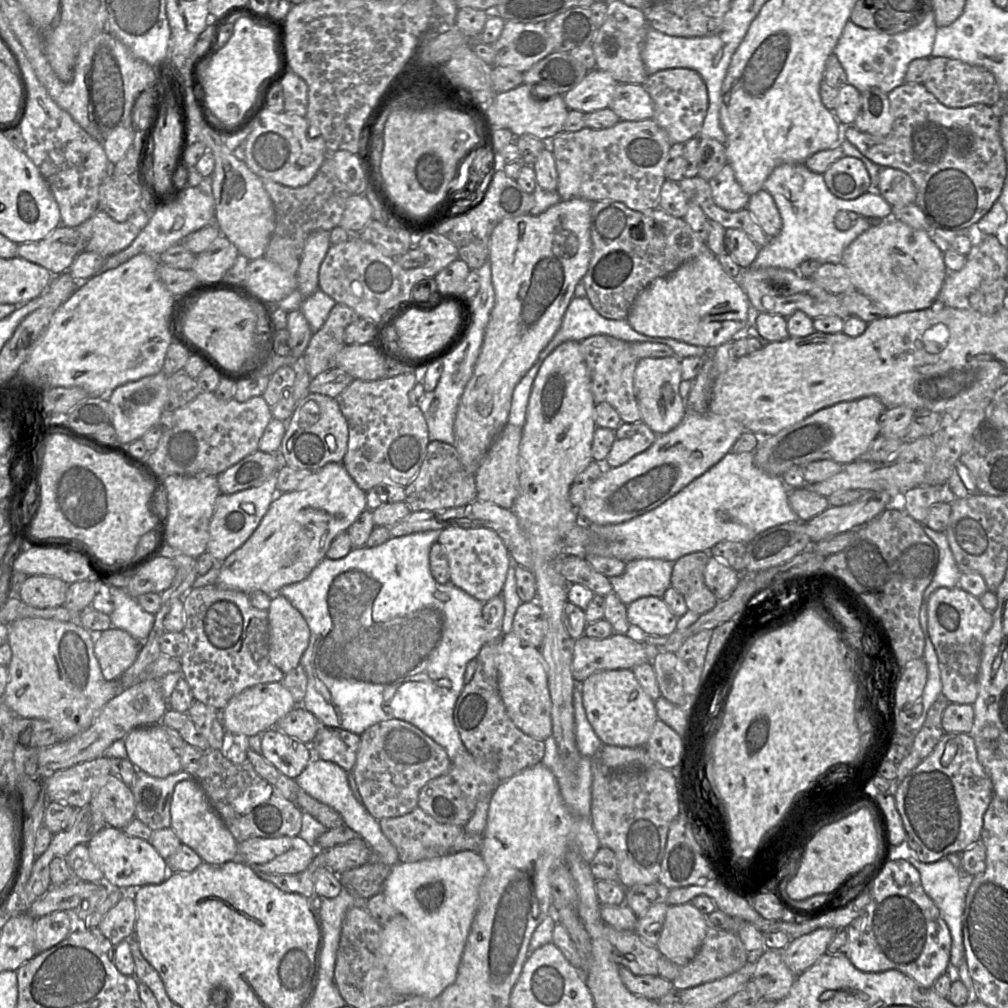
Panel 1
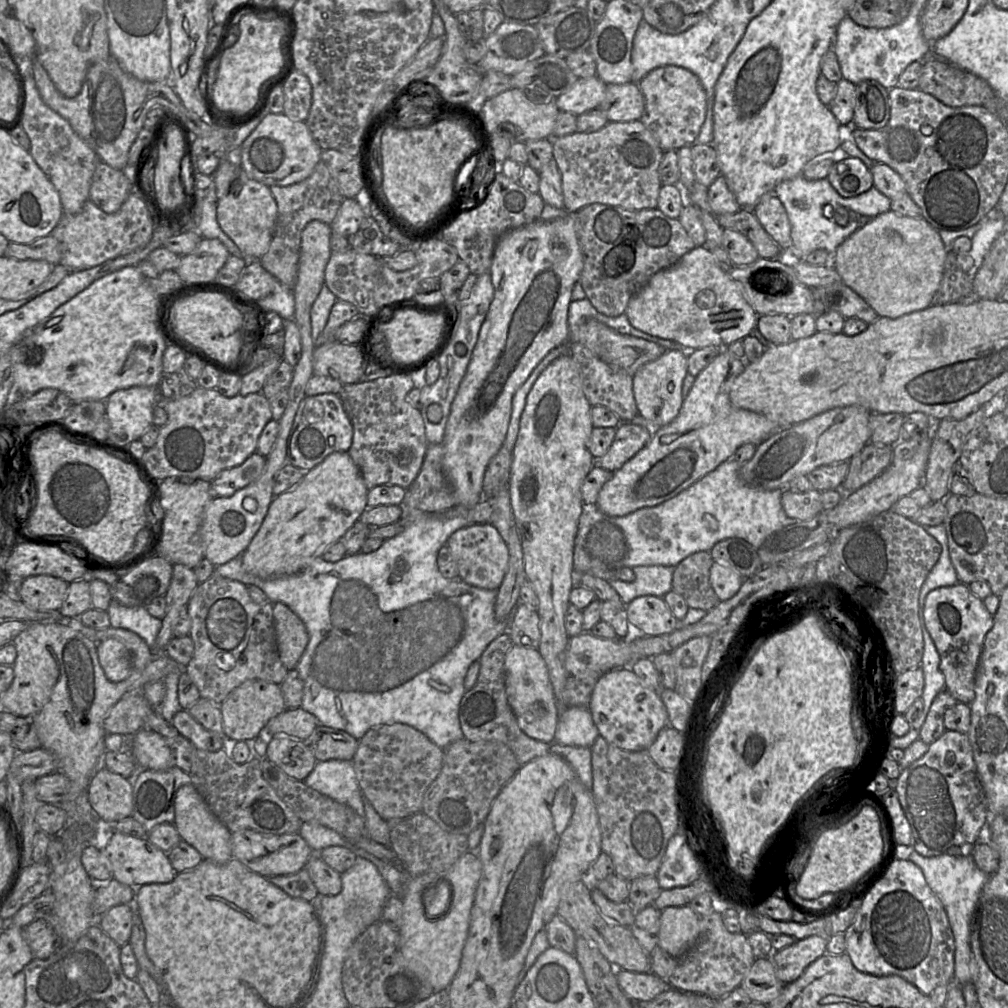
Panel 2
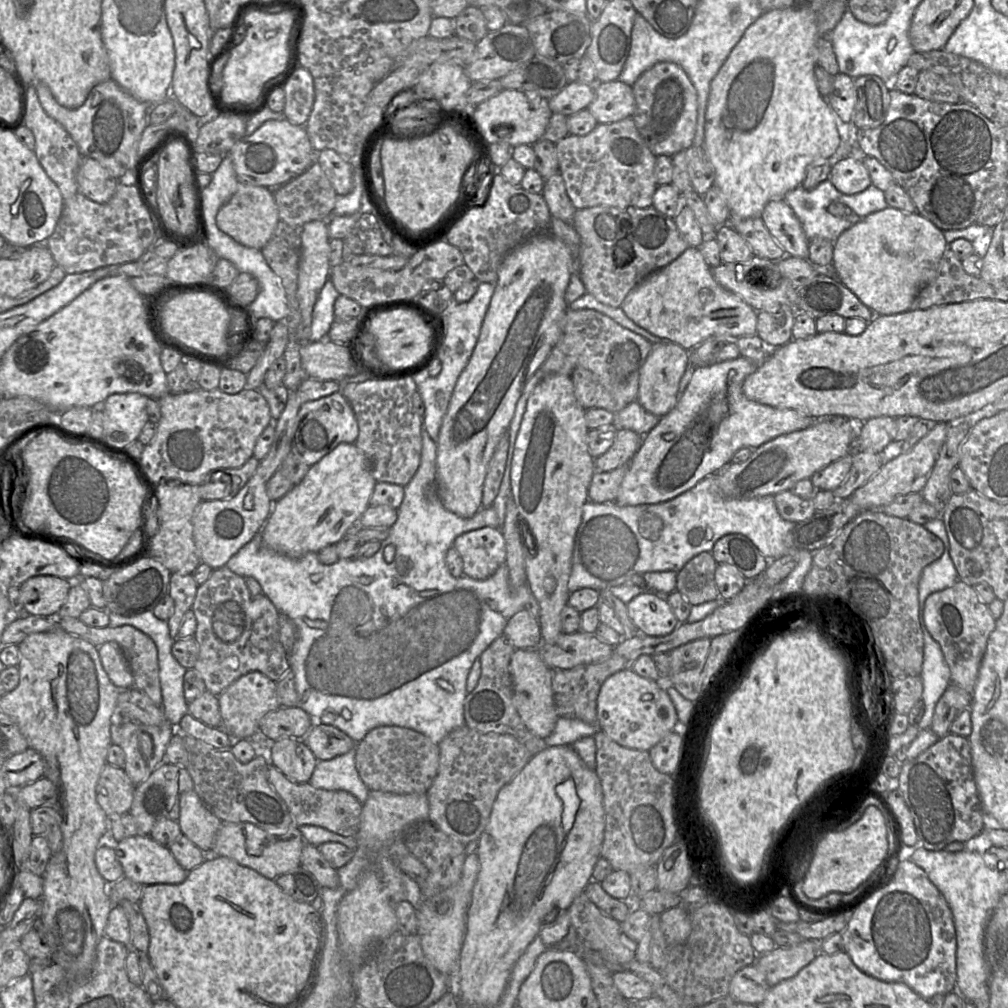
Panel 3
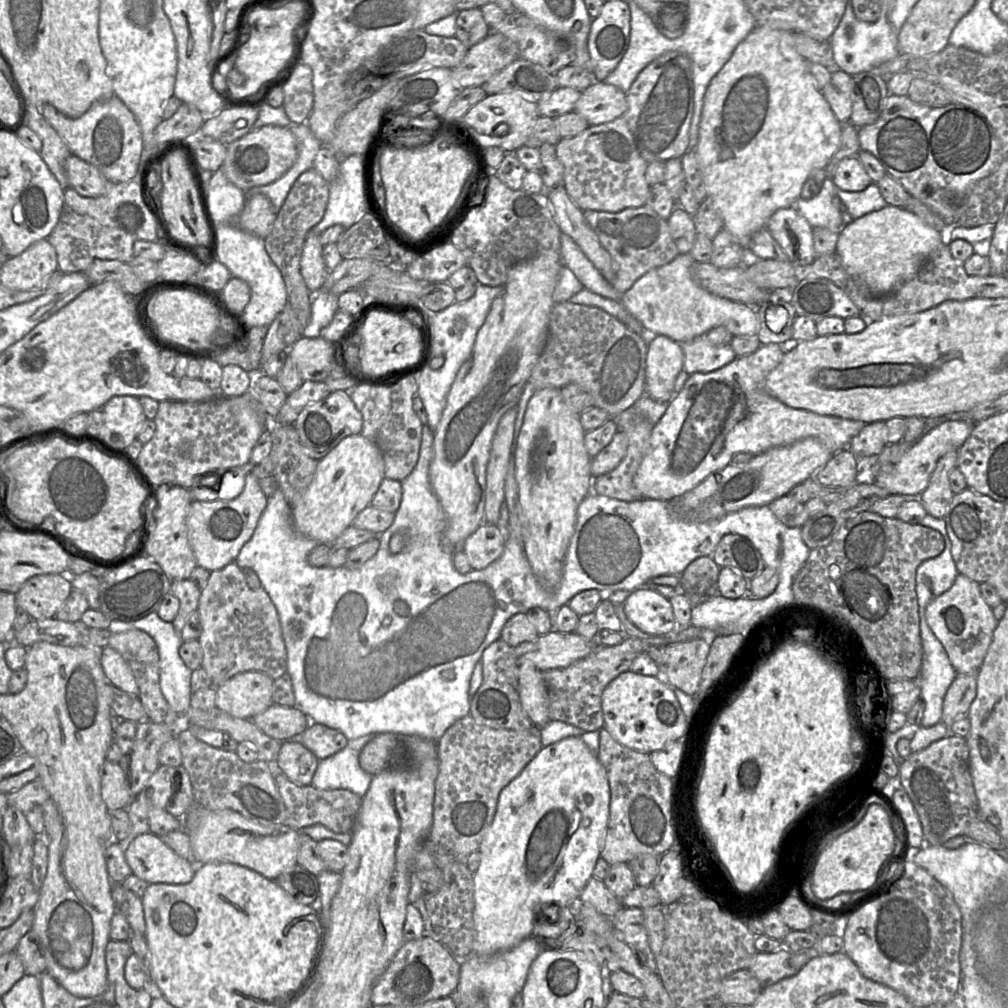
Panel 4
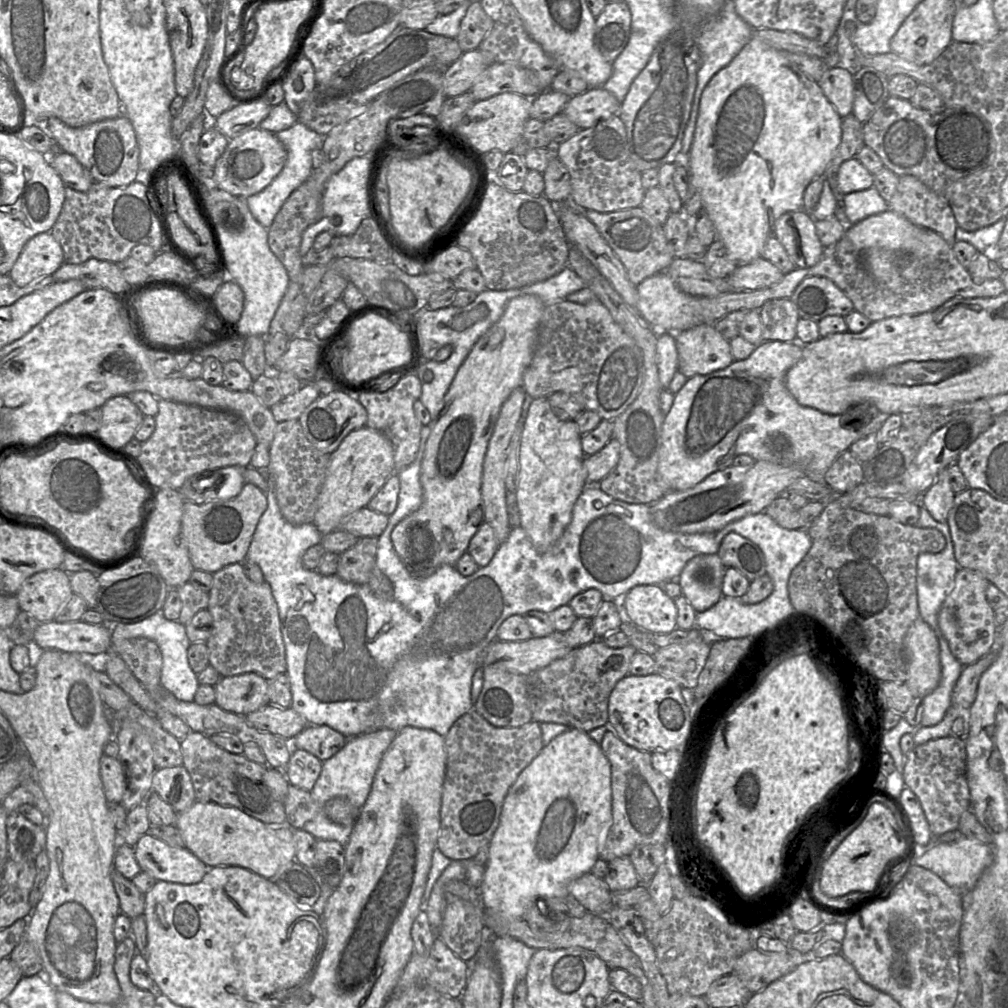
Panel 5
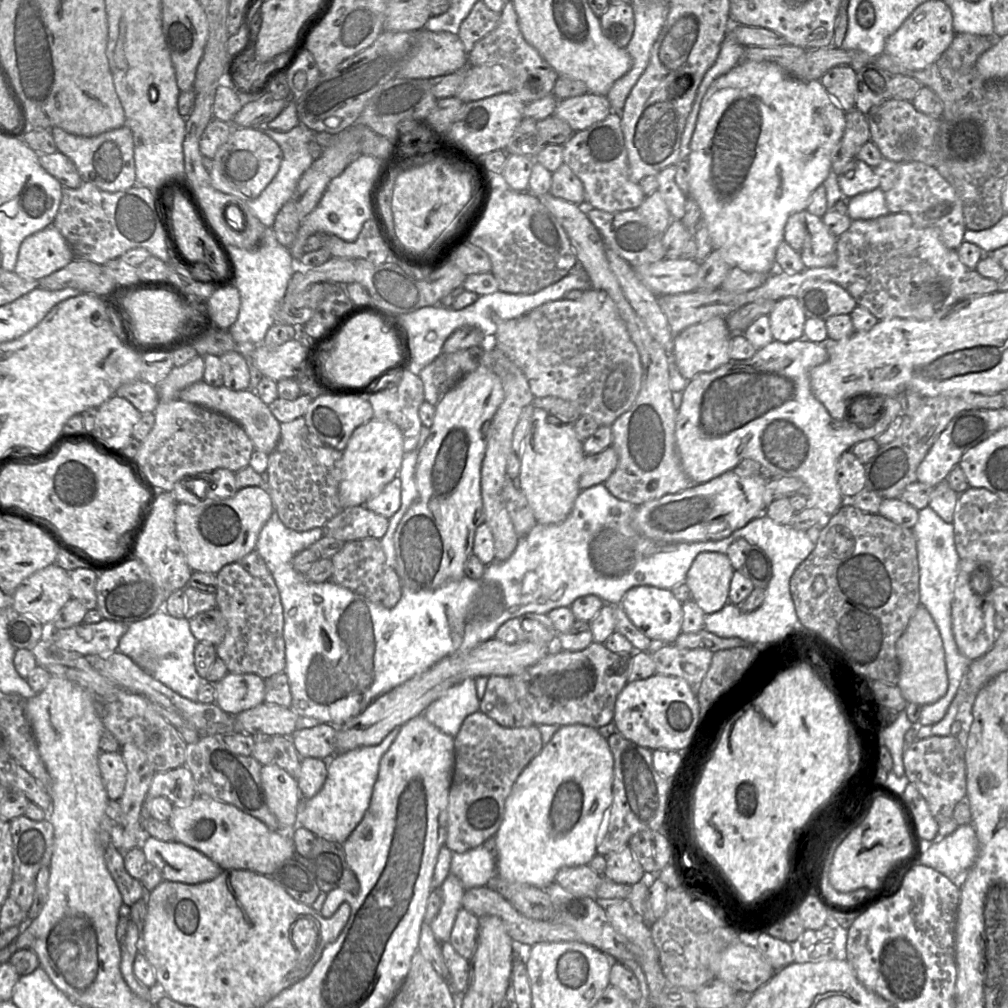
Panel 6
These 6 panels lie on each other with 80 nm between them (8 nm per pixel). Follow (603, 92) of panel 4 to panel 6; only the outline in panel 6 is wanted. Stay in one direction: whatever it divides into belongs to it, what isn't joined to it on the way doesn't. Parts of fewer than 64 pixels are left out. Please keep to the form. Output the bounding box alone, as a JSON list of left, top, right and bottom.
[551,92,611,132]

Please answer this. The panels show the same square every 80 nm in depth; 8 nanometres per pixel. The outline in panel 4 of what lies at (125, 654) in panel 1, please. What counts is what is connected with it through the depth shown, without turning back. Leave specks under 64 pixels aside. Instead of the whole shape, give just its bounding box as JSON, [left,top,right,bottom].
[99,647,139,696]

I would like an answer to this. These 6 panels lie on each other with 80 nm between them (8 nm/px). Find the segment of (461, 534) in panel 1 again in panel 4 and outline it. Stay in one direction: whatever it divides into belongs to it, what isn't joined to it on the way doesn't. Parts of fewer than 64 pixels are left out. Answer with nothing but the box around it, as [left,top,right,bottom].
[462,522,505,570]

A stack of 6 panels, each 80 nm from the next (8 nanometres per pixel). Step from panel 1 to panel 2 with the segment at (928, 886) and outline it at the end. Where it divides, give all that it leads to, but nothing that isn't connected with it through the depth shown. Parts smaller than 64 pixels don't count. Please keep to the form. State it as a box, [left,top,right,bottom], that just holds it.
[908,850,988,985]

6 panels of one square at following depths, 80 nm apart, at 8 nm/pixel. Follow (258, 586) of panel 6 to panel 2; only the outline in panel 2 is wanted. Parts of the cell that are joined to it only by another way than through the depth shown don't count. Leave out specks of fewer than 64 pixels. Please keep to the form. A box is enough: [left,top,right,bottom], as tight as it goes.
[185,574,288,705]

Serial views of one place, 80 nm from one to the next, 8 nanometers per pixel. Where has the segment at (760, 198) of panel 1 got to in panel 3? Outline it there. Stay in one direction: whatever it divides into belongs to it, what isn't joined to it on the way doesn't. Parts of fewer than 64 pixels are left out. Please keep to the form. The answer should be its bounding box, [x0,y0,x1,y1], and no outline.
[760,199,810,259]

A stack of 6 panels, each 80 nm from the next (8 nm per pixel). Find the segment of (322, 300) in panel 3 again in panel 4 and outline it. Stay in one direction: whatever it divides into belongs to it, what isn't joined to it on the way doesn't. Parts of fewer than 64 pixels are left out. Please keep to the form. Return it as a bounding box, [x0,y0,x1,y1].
[303,289,338,338]

